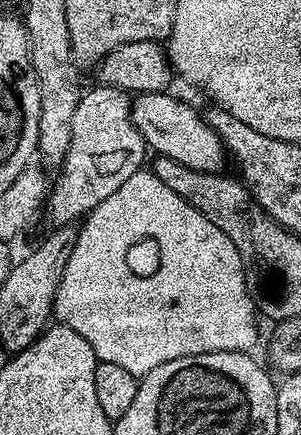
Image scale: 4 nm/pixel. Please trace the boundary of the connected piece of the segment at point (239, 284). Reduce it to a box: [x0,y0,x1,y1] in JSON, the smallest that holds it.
[53,167,259,379]

